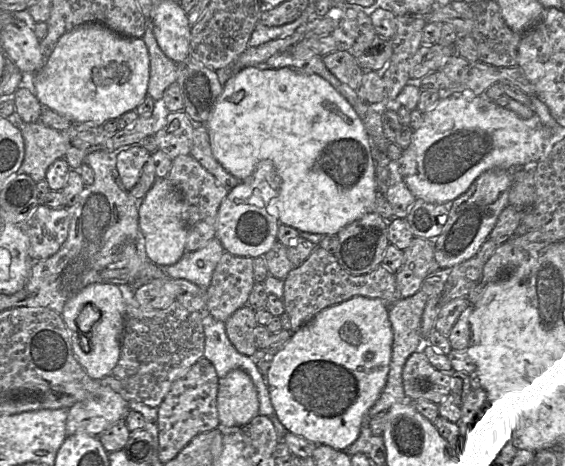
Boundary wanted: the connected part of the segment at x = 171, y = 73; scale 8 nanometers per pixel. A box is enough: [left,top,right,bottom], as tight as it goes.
[143,20,177,101]

